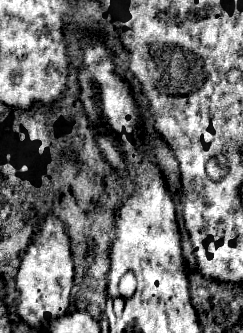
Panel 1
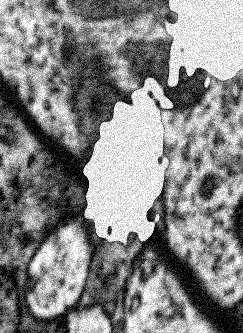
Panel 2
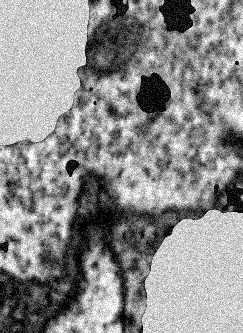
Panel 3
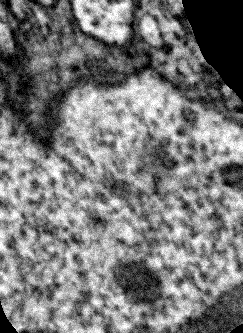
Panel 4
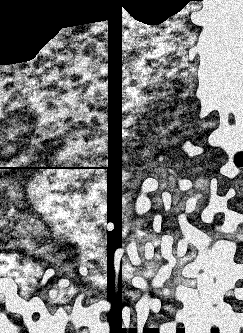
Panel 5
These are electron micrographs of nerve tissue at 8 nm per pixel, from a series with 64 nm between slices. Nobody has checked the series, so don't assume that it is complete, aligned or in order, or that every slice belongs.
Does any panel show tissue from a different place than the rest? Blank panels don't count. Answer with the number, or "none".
none

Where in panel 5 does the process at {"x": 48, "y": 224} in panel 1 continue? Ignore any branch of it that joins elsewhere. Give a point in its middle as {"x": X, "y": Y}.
{"x": 24, "y": 274}

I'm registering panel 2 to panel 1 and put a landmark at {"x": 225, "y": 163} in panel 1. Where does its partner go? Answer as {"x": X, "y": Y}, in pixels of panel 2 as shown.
{"x": 213, "y": 186}

